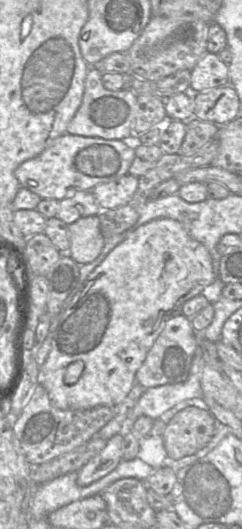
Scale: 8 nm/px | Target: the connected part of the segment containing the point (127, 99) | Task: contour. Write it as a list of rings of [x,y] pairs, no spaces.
[[[90,67],[86,80],[82,102],[66,132],[85,137],[100,137],[108,140],[132,141],[134,136],[134,120],[137,113],[137,94],[125,87],[121,90],[108,90],[103,86],[102,73],[95,67]]]

